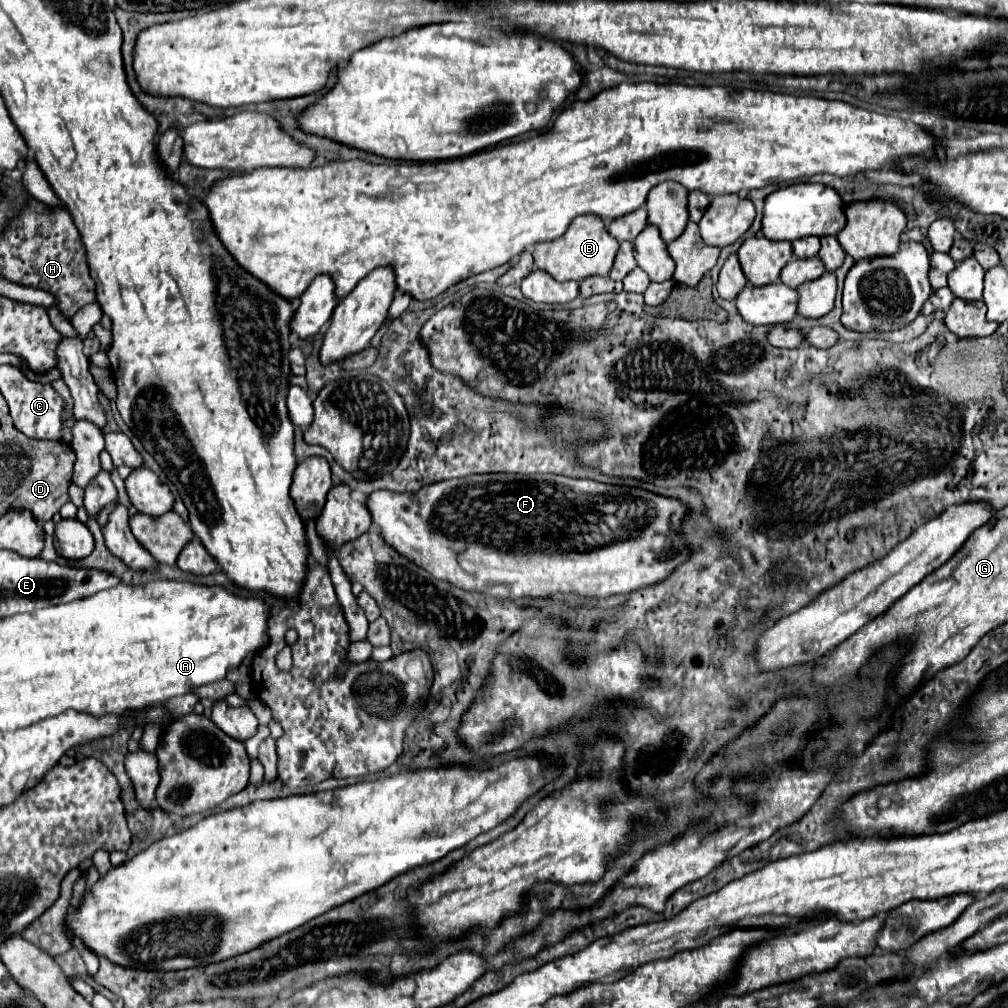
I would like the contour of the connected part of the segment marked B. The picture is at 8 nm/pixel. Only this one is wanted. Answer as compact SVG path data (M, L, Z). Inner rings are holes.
M579 216L577 220L573 220L573 224L569 226L569 232L565 232L565 236L551 240L551 242L535 244L533 258L535 258L537 268L545 270L553 278L581 282L583 278L593 276L593 274L607 276L613 266L617 248L619 248L619 242L607 232L603 220L599 220L597 216Z

